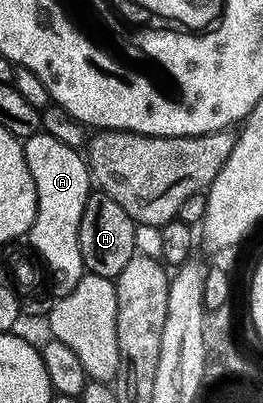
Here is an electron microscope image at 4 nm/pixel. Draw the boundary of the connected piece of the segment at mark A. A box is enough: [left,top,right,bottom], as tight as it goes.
[22,132,92,299]

